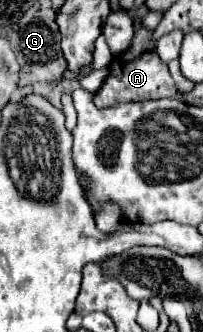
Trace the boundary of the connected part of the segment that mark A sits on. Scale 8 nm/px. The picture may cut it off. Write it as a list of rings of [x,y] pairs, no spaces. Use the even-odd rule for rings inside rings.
[[[136,16],[134,20],[134,42],[132,46],[124,52],[112,58],[110,62],[110,74],[104,82],[104,86],[96,92],[94,104],[98,108],[110,108],[118,102],[144,102],[144,100],[158,100],[158,98],[174,98],[176,96],[176,86],[174,80],[168,72],[168,66],[160,62],[156,54],[156,42],[150,38],[152,30],[142,28],[140,18]]]

